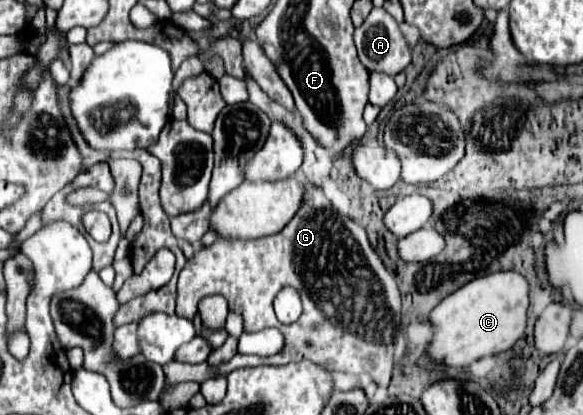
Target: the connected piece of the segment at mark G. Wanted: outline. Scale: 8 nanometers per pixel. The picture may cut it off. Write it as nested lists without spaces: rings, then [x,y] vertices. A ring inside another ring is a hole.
[[[306,187],[304,205],[296,213],[296,217],[276,235],[266,235],[260,239],[248,239],[242,241],[234,237],[218,239],[216,243],[208,247],[200,247],[192,259],[188,259],[186,267],[180,271],[178,279],[178,297],[176,297],[176,315],[194,319],[198,301],[206,295],[224,295],[230,309],[240,313],[244,317],[244,331],[254,333],[262,331],[266,327],[278,327],[286,339],[282,353],[274,357],[258,357],[258,355],[238,355],[227,363],[220,363],[215,367],[206,361],[200,364],[188,364],[172,361],[164,366],[165,383],[180,383],[180,381],[206,381],[210,377],[224,377],[230,371],[238,367],[254,367],[254,365],[286,365],[292,361],[310,359],[316,365],[324,365],[332,371],[342,373],[368,373],[380,387],[388,387],[392,377],[392,365],[394,365],[394,339],[400,323],[400,293],[396,287],[396,281],[386,271],[384,263],[380,261],[378,253],[372,249],[368,235],[362,227],[348,221],[338,221],[336,211],[332,209],[332,203],[326,201],[326,197],[316,191],[316,187]],[[284,285],[292,285],[300,291],[304,311],[300,319],[292,325],[282,325],[272,309],[272,299],[276,297],[278,289]]]

